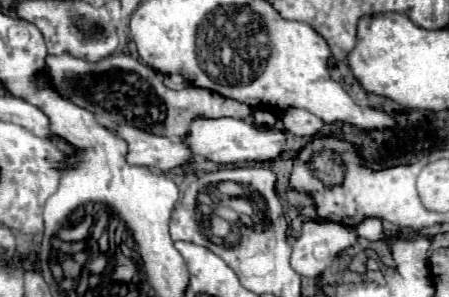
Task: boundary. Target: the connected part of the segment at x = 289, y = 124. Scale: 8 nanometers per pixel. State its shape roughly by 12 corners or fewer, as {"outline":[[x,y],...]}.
{"outline":[[287,108],[281,116],[285,130],[313,136],[323,126],[317,116],[301,108]]}

